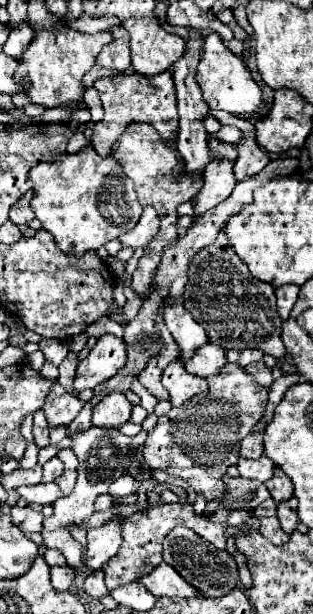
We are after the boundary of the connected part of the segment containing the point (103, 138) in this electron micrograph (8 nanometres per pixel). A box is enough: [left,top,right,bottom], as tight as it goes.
[91,71,179,157]

